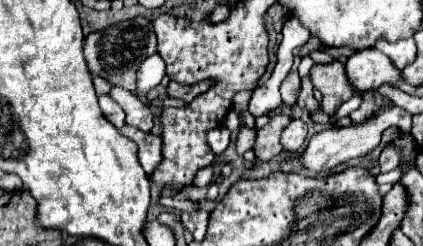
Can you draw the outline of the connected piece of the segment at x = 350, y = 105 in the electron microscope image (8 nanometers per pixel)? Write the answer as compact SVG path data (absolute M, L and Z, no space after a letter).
M355 93L349 101L345 101L341 107L339 107L339 111L337 111L337 117L341 119L341 117L347 117L351 111L355 111L359 105L363 103L363 95L361 93Z

